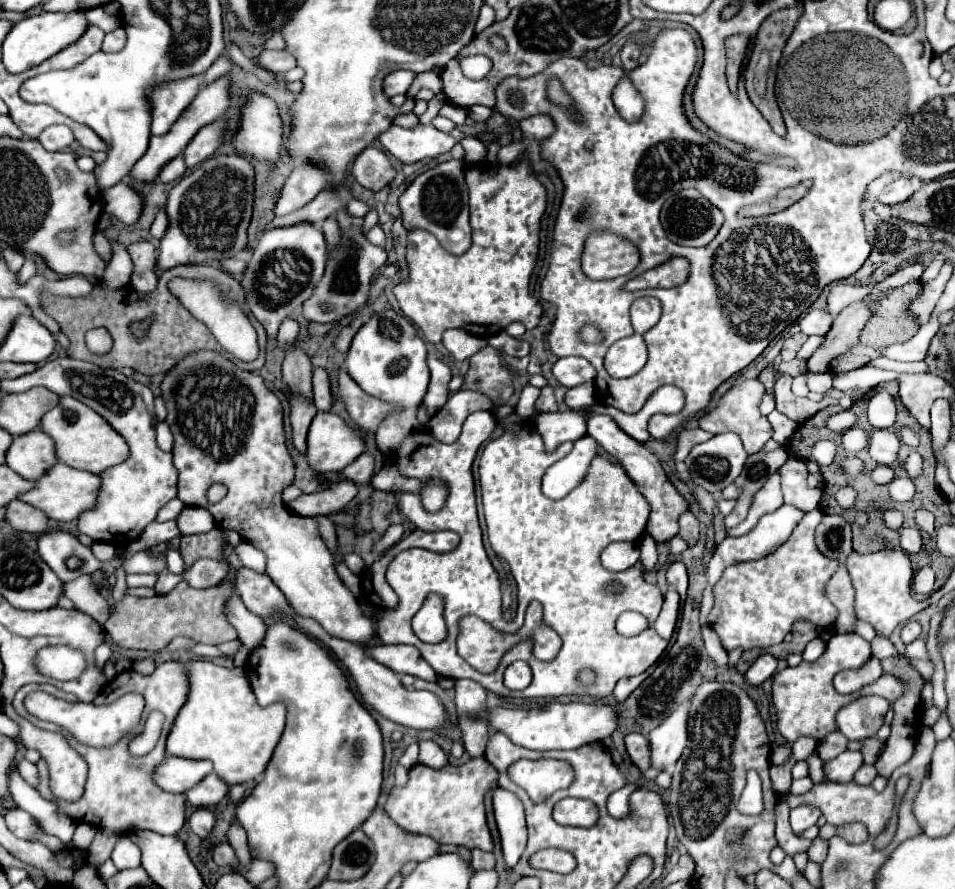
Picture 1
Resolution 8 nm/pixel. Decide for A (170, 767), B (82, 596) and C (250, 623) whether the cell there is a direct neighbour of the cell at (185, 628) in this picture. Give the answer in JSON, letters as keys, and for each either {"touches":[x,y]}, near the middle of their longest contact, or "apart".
{"A":"apart","B":{"touches":[108,616]},"C":{"touches":[226,618]}}

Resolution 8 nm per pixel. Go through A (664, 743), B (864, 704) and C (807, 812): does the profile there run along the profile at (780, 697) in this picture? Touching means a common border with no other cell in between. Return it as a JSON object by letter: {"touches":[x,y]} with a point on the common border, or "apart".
{"A":"apart","B":{"touches":[857,699]},"C":"apart"}

